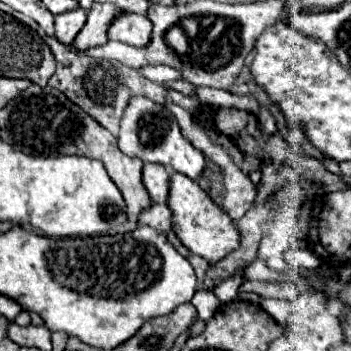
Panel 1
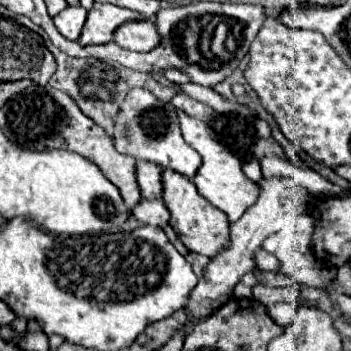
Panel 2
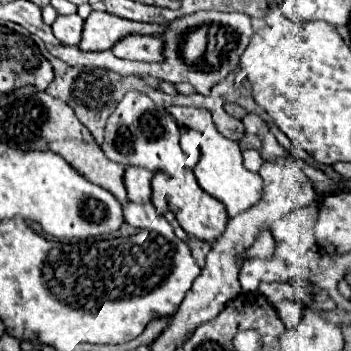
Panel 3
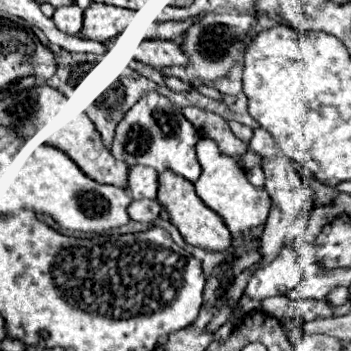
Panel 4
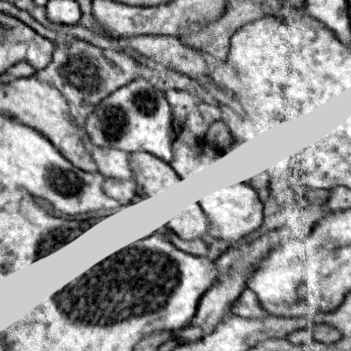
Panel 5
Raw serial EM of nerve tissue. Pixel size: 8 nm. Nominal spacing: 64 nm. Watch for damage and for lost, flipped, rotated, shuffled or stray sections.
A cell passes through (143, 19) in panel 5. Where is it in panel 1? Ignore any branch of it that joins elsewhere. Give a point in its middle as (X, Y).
(94, 34)

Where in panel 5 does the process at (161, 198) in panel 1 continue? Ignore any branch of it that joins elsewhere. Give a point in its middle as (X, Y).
(112, 163)

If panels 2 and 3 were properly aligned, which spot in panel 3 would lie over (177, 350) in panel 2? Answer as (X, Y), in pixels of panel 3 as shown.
(181, 343)

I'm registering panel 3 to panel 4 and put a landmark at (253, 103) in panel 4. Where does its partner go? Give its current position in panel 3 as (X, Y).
(248, 89)

